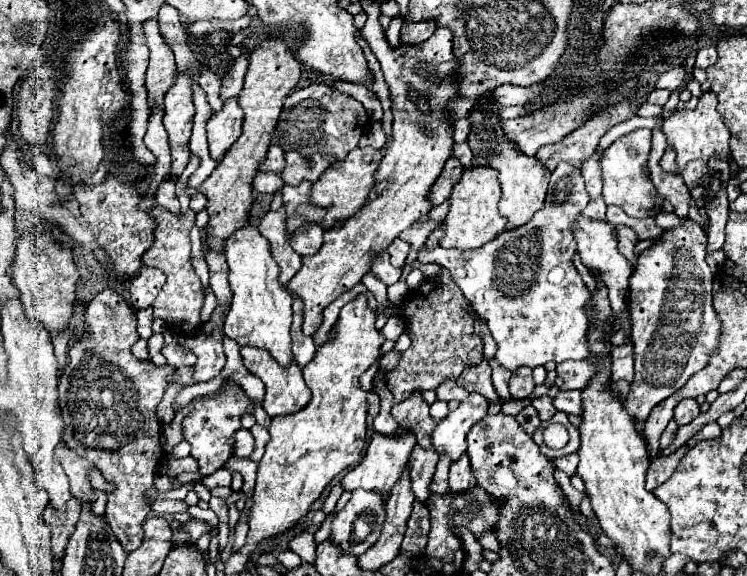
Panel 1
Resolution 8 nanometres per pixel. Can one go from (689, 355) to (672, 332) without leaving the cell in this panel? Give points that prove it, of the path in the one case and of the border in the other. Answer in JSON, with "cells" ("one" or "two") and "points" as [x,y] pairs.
{"cells":"one","points":[[675,346]]}

